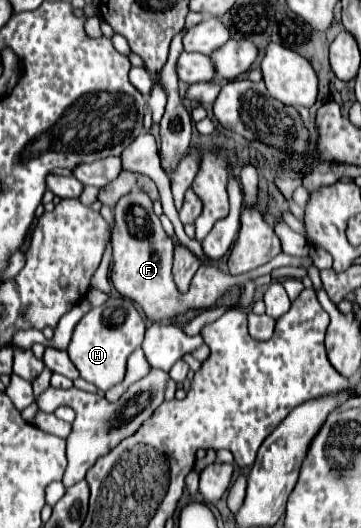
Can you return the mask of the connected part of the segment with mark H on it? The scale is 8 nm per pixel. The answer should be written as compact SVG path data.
M109 297L101 307L91 309L75 325L67 353L85 381L93 383L101 391L109 391L111 387L123 381L127 357L137 347L141 347L143 335L145 335L145 323L133 301L123 297Z

